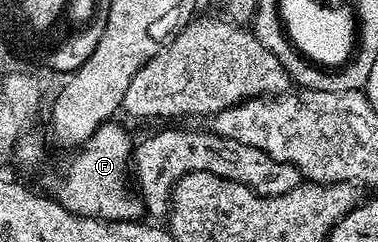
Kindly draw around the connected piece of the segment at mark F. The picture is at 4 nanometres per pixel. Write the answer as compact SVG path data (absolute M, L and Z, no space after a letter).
M117 121L99 125L93 136L76 148L77 156L70 161L69 172L55 192L57 202L76 215L128 223L140 220L143 204L140 194L131 186L131 156L134 150L134 140L129 140L128 133Z

